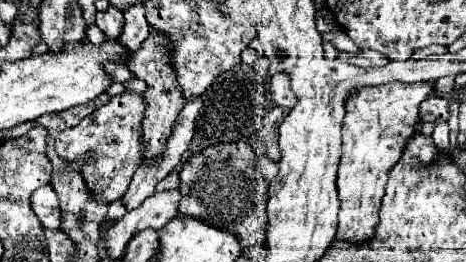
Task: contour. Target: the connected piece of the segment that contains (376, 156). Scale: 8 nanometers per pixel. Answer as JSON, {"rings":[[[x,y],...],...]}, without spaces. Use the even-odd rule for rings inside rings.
{"rings":[[[397,81],[375,89],[361,89],[359,95],[347,101],[347,115],[343,119],[343,153],[337,171],[337,191],[341,201],[337,241],[363,245],[375,237],[387,173],[401,159],[409,139],[415,135],[413,125],[419,123],[419,105],[429,93],[431,83],[407,85]]]}

